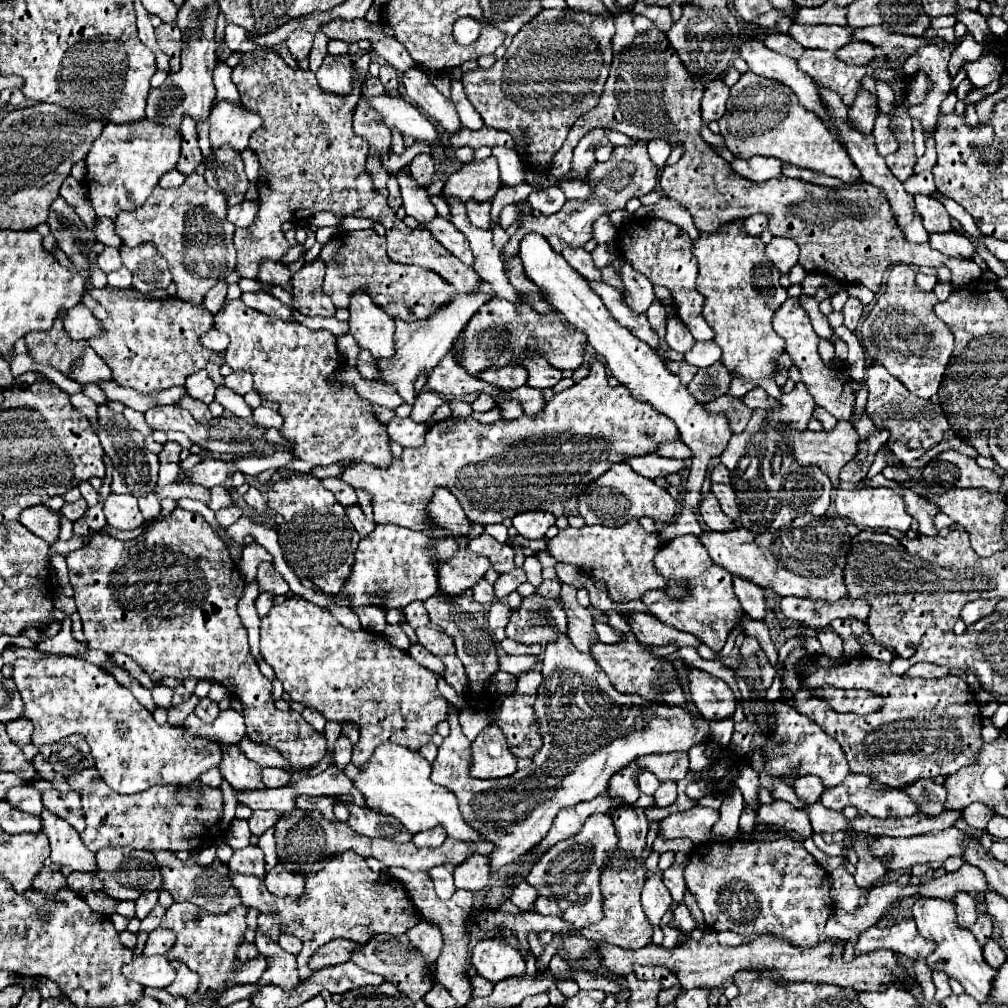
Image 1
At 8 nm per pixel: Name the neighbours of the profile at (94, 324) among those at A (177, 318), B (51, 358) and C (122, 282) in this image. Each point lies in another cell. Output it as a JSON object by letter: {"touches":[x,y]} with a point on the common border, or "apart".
{"A":{"touches":[98,335]},"B":{"touches":[68,333]},"C":"apart"}

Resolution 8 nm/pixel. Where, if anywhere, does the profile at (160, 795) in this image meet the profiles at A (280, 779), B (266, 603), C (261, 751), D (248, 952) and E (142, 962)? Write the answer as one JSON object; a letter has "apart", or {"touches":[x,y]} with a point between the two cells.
{"A":"apart","B":"apart","C":"apart","D":"apart","E":"apart"}

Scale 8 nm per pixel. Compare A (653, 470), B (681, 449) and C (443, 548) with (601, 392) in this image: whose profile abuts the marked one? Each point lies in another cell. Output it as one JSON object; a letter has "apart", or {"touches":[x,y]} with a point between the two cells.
{"A":{"touches":[637,455]},"B":{"touches":[665,441]},"C":{"touches":[413,529]}}

